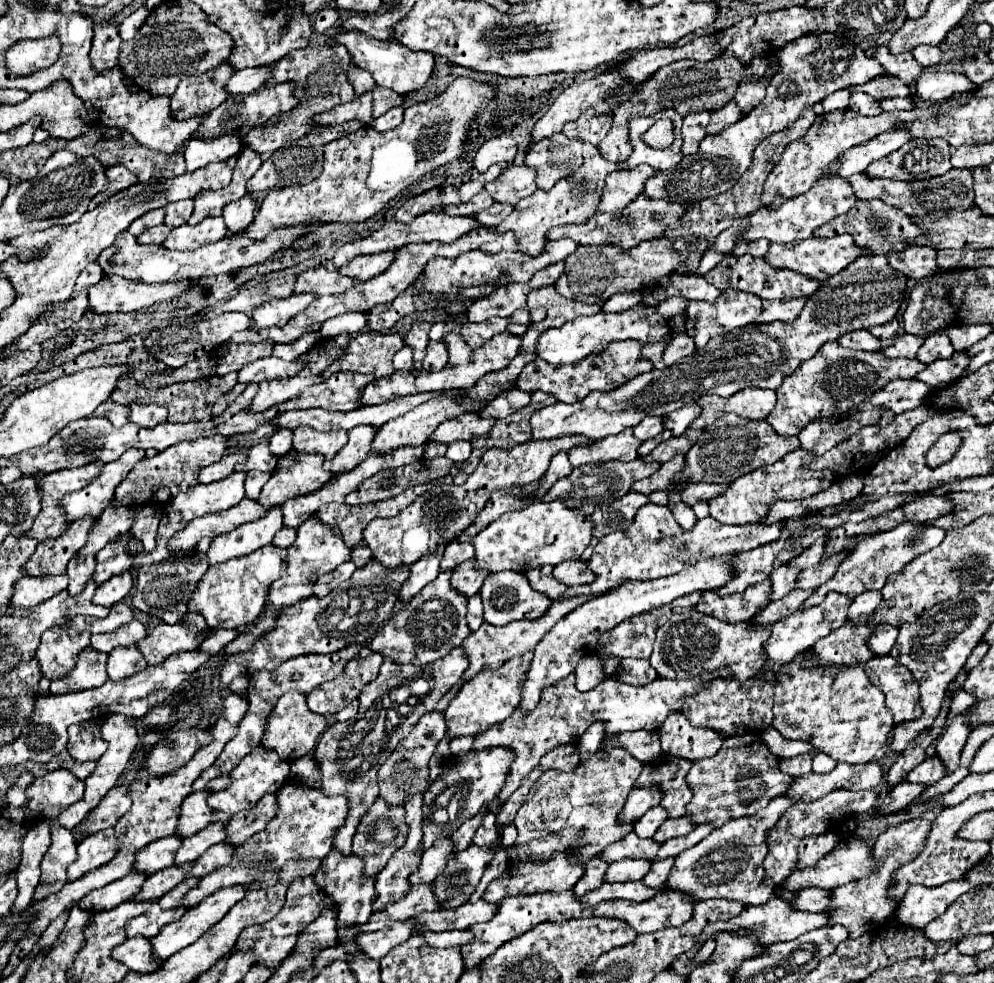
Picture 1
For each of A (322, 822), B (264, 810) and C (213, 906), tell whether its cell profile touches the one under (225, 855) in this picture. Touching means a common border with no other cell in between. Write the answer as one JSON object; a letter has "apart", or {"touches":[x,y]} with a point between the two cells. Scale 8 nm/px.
{"A":{"touches":[221,866]},"B":{"touches":[229,845]},"C":"apart"}

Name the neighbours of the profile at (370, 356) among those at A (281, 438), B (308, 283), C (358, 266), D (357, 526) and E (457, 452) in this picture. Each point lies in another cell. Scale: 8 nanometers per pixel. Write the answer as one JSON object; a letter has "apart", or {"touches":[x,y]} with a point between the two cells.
{"A":"apart","B":"apart","C":"apart","D":"apart","E":"apart"}

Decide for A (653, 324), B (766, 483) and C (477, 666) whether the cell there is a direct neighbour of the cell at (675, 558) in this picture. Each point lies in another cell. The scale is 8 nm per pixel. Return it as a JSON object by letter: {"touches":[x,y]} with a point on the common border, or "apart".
{"A":"apart","B":{"touches":[732,524]},"C":{"touches":[572,597]}}

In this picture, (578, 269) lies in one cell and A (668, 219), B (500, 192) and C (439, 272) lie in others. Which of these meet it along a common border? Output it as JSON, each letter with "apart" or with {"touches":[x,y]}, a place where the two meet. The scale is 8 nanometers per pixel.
{"A":{"touches":[621,248]},"B":"apart","C":{"touches":[571,252]}}

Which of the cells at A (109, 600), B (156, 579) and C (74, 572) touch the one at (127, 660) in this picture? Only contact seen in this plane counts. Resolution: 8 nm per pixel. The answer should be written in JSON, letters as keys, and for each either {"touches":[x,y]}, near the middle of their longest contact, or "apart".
{"A":"apart","B":"apart","C":"apart"}

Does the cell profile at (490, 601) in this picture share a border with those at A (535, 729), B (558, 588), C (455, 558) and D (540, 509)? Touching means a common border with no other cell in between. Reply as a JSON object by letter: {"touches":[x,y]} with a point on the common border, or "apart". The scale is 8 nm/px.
{"A":"apart","B":{"touches":[536,589]},"C":"apart","D":{"touches":[506,570]}}

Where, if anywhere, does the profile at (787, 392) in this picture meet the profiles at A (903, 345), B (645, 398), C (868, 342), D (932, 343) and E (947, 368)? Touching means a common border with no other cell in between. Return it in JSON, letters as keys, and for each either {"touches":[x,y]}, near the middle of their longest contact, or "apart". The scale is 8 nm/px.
{"A":{"touches":[896,357]},"B":{"touches":[806,360]},"C":{"touches":[857,349]},"D":{"touches":[921,361]},"E":{"touches":[920,371]}}

